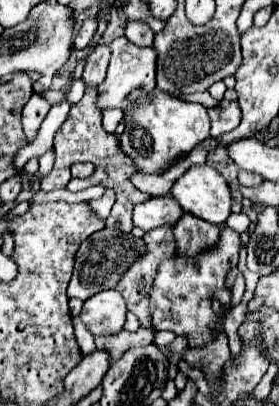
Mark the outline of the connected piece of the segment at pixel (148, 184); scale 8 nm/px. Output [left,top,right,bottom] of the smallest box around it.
[131,150,209,197]

